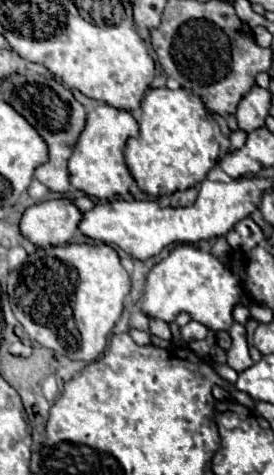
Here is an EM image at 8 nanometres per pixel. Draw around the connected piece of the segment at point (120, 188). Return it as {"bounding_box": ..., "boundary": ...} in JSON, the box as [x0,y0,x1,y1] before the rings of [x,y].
{"bounding_box":[69,104,139,200],"boundary":[[[99,104],[87,114],[83,132],[79,134],[73,154],[69,158],[69,182],[77,190],[85,192],[91,198],[109,200],[113,196],[127,196],[133,176],[129,174],[123,160],[123,146],[129,136],[139,134],[139,124],[129,110],[113,108],[109,104]]]}

